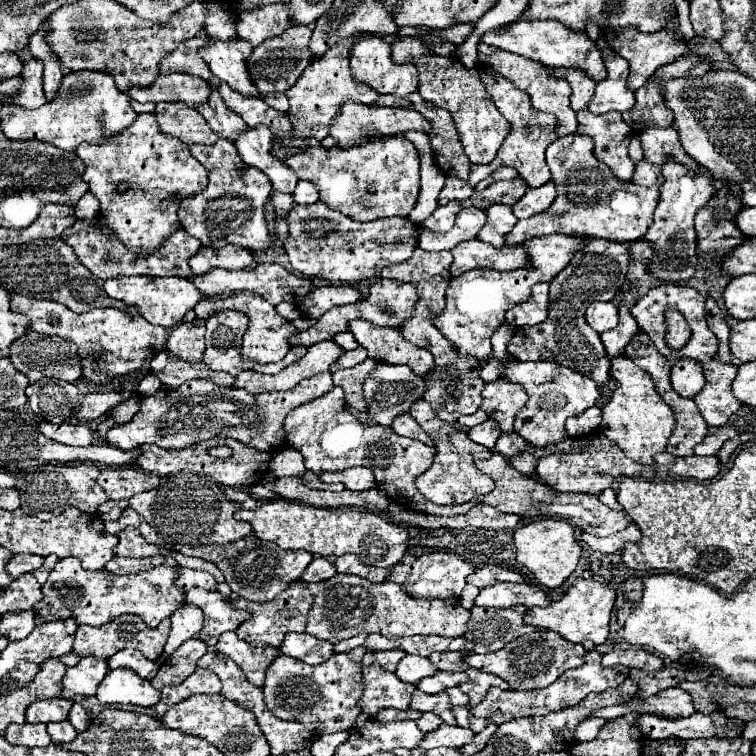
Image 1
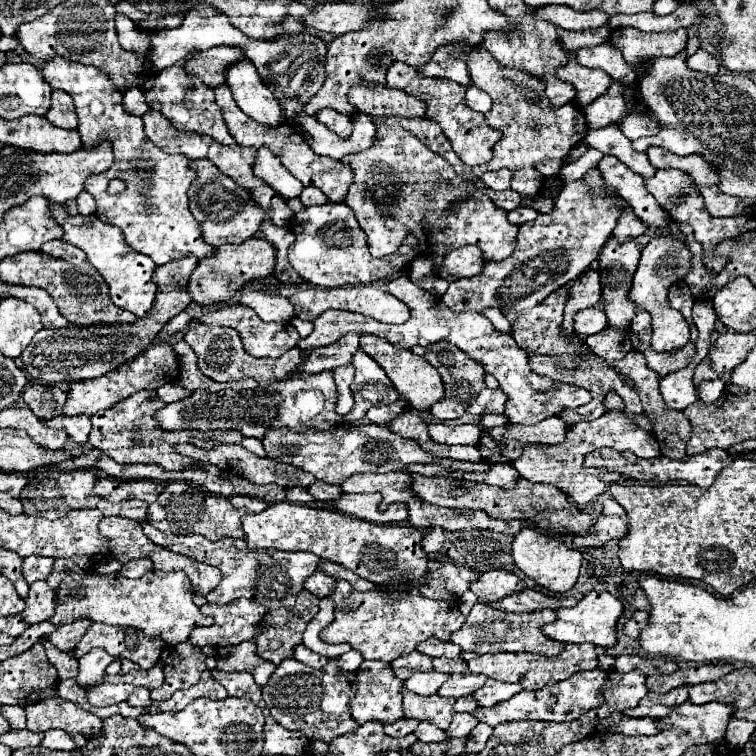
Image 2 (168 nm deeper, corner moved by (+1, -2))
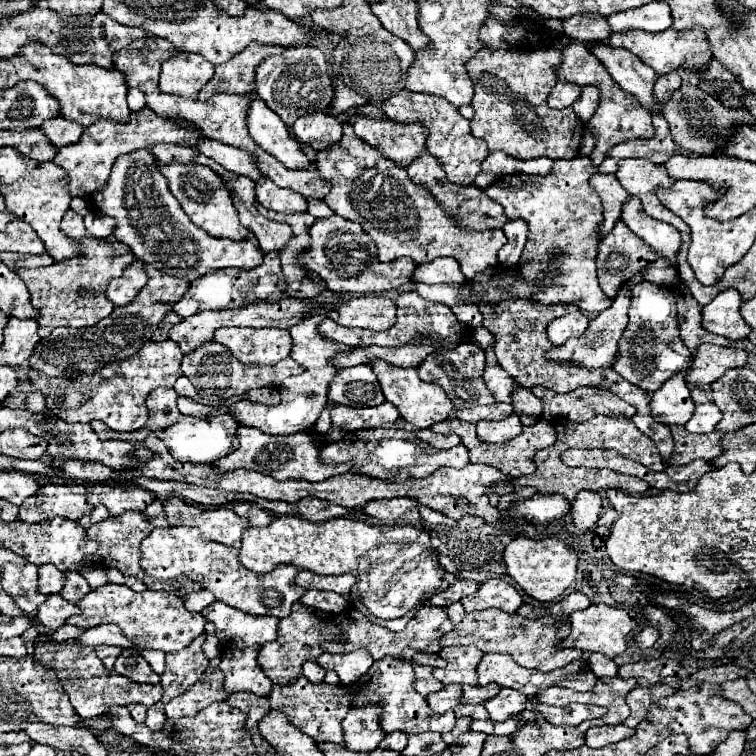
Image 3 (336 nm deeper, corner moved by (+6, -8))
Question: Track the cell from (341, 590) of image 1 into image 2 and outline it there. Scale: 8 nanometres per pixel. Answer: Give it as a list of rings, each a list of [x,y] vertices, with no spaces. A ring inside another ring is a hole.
[[[337,580],[335,592],[331,594],[335,602],[335,620],[321,632],[321,640],[327,644],[351,644],[365,660],[393,662],[417,648],[419,642],[435,636],[441,642],[449,640],[449,634],[459,630],[465,616],[459,612],[455,602],[429,600],[419,592],[409,592],[401,600],[393,600],[387,592],[357,592],[349,582]]]

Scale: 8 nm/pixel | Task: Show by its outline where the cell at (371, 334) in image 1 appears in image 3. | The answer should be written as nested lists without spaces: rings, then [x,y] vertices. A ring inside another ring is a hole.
[[[376,360],[370,366],[372,366],[374,374],[378,376],[378,382],[382,386],[386,400],[390,404],[394,404],[398,408],[400,416],[406,422],[410,422],[414,428],[430,428],[434,422],[442,422],[446,418],[450,418],[454,406],[452,406],[452,402],[448,402],[448,396],[444,394],[444,390],[440,386],[436,386],[434,382],[420,380],[416,368],[398,368],[384,360]]]

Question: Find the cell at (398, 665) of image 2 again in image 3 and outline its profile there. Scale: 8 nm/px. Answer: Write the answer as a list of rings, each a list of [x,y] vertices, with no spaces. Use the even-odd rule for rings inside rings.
[[[416,664],[416,666],[414,666],[414,672],[416,672],[414,690],[420,692],[422,696],[426,696],[426,694],[436,692],[436,690],[442,688],[442,682],[436,682],[436,678],[432,676],[432,668],[430,668],[430,666],[420,666],[420,664]]]

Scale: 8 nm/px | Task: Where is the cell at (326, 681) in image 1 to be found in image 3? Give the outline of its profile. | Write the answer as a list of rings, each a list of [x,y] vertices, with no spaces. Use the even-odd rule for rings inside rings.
[[[298,676],[296,680],[292,680],[290,684],[272,686],[272,692],[268,696],[270,708],[278,710],[282,714],[288,716],[290,724],[296,726],[300,732],[308,734],[314,742],[324,744],[324,742],[334,742],[344,746],[344,732],[340,722],[344,720],[344,714],[348,714],[350,710],[350,702],[352,698],[348,696],[346,688],[342,684],[312,684],[308,682],[304,676]]]

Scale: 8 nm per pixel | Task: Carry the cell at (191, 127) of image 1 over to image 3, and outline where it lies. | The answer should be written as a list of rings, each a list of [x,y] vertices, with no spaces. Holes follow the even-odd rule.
[[[156,144],[152,146],[152,154],[160,164],[172,164],[172,162],[196,162],[196,150],[188,146],[172,146],[172,144]]]

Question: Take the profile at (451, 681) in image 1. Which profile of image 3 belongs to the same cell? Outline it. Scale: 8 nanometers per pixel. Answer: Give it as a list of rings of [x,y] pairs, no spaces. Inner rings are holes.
[[[488,684],[488,686],[462,686],[462,702],[464,704],[482,704],[484,700],[492,698],[500,690],[498,684]]]

